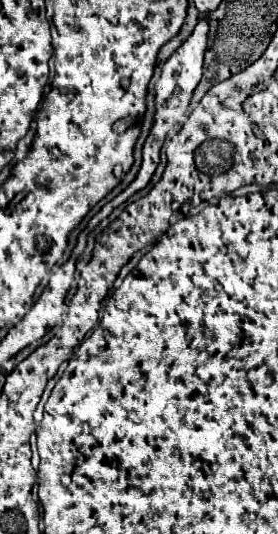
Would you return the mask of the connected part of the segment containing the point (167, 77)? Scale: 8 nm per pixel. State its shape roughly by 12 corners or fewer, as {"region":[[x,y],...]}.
{"region":[[208,18],[166,60],[142,166],[122,204],[150,182],[168,130],[202,78]]}

